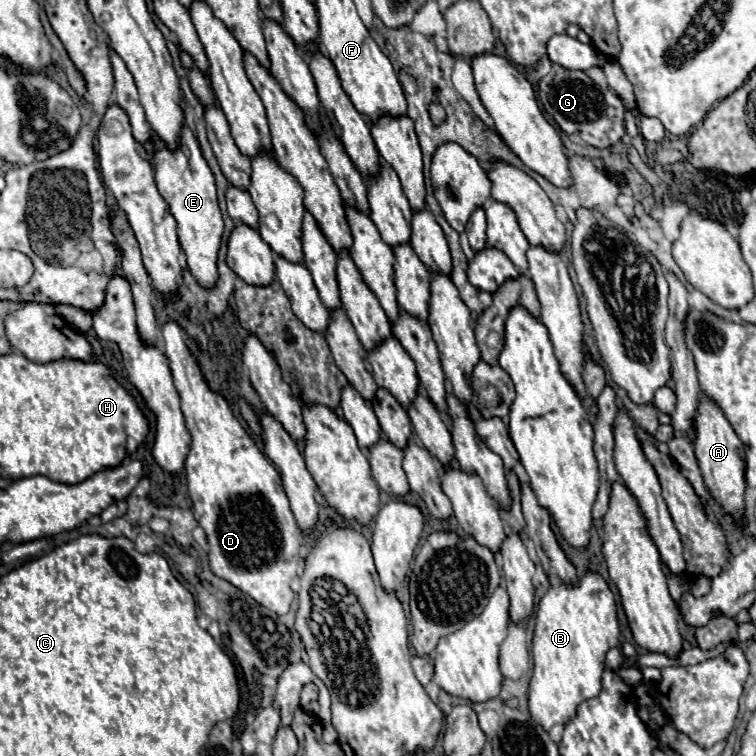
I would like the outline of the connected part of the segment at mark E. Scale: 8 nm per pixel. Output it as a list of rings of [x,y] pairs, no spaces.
[[[188,127],[182,129],[180,147],[176,151],[170,151],[156,137],[152,137],[152,141],[156,145],[156,155],[154,155],[156,185],[158,185],[160,195],[168,203],[170,213],[174,215],[174,219],[178,223],[178,241],[180,241],[180,247],[184,249],[188,269],[200,287],[212,289],[218,281],[216,261],[218,261],[218,249],[220,249],[222,231],[224,231],[222,213],[220,213],[218,201],[216,201],[214,175],[202,157],[198,141],[194,139],[194,135]]]

